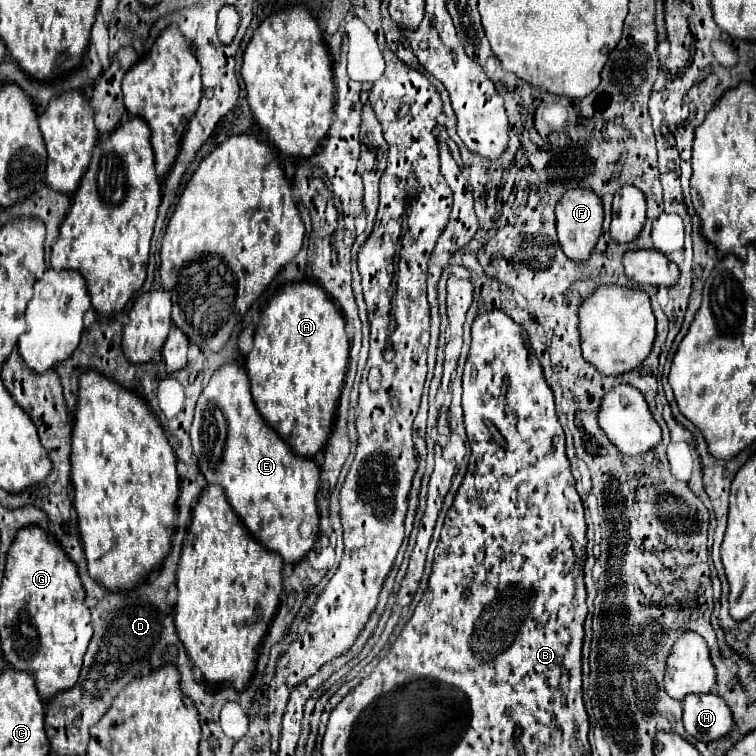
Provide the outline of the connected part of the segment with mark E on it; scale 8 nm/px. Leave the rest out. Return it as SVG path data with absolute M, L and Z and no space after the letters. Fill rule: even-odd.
M224 364L214 372L210 384L198 398L190 438L200 472L204 474L208 484L218 484L224 488L232 510L242 522L246 522L246 530L254 534L254 538L266 550L280 554L286 564L302 562L314 548L320 526L320 512L316 504L320 470L310 458L298 458L296 454L290 454L290 446L286 446L286 442L282 442L282 438L278 438L278 434L274 434L274 430L270 430L266 422L262 422L262 416L252 402L250 382L242 366Z

